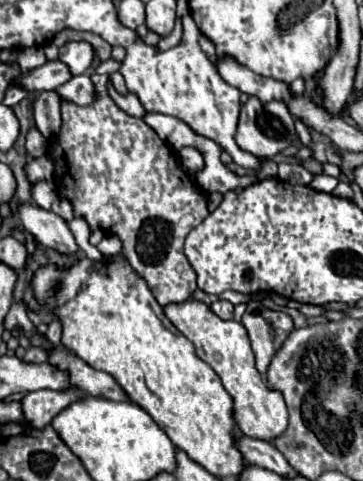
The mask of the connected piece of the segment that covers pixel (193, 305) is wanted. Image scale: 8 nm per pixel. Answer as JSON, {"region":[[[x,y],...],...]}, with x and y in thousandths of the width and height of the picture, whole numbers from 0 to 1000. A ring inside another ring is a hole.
{"region":[[[512,626],[496,634],[457,634],[457,659],[479,672],[479,680],[534,713],[540,738],[567,751],[612,788],[623,813],[645,830],[645,859],[656,892],[694,913],[716,917],[755,917],[788,900],[793,888],[793,850],[771,813],[738,805],[733,784],[705,767],[700,730],[683,709],[683,692],[667,672],[650,667],[612,667],[595,659],[562,630],[551,626]]]}

